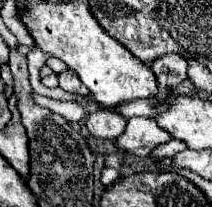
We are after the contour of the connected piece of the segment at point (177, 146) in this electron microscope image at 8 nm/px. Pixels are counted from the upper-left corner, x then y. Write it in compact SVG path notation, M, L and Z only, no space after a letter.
M170 139L168 143L162 143L156 151L152 151L150 153L150 157L152 159L164 159L164 157L172 157L172 155L176 155L178 151L182 151L186 145L182 143L182 141L176 141L176 139Z

